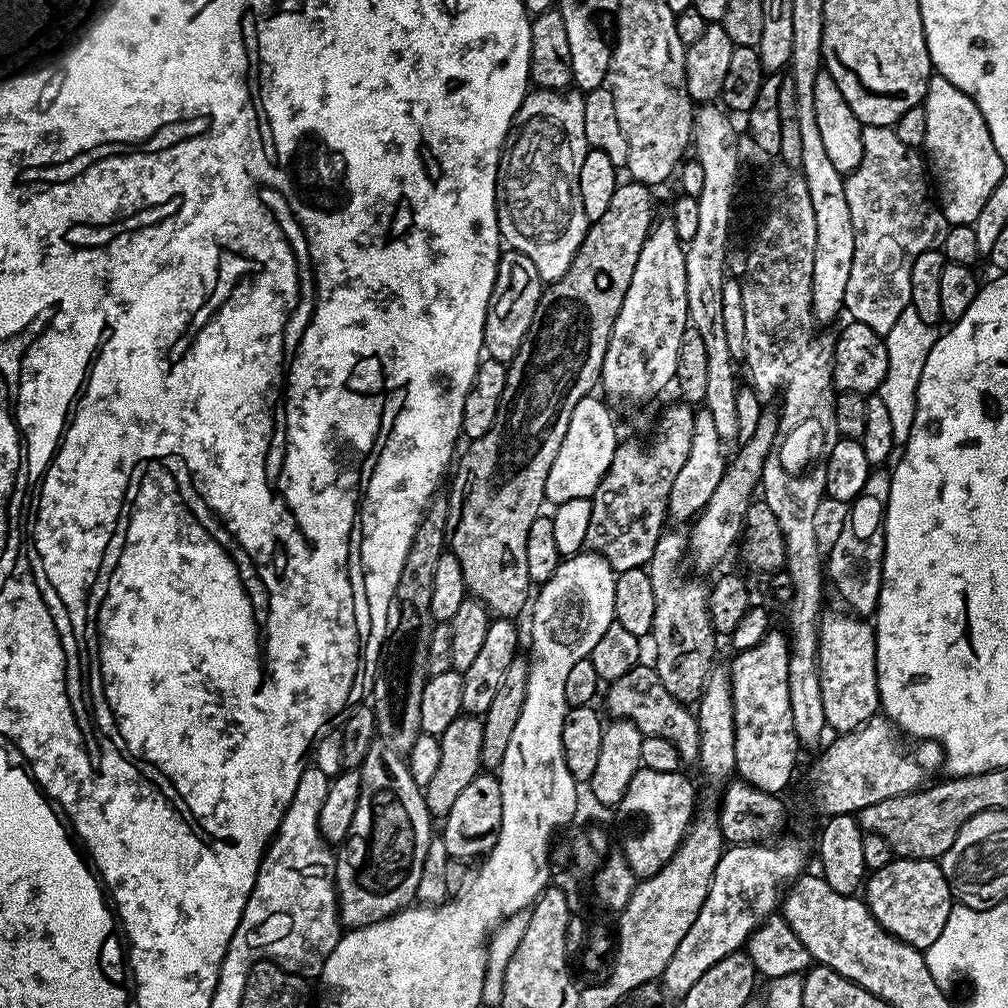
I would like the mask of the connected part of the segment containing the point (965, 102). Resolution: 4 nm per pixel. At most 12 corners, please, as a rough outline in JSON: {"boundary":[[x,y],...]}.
{"boundary":[[928,82],[924,148],[949,225],[1005,176],[976,102]]}

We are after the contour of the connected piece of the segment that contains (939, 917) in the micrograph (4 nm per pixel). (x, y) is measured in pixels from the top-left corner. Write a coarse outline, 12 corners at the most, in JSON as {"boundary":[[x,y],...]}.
{"boundary":[[893,858],[862,899],[886,931],[921,950],[954,907],[934,860]]}

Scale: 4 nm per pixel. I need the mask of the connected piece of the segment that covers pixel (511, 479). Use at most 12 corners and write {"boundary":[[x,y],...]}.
{"boundary":[[617,183],[451,477],[446,544],[496,618],[654,223]]}

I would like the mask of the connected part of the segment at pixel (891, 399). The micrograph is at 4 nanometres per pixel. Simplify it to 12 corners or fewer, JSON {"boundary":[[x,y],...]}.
{"boundary":[[911,305],[885,336],[876,394],[902,448],[913,428],[919,379],[939,336]]}

